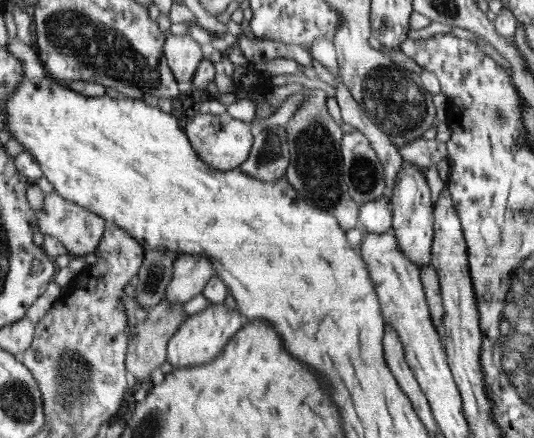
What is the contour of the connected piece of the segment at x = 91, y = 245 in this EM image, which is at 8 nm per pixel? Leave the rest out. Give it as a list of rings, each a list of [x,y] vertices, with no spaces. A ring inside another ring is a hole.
[[[55,192],[45,195],[44,204],[38,211],[37,219],[40,219],[41,233],[51,235],[61,241],[71,258],[81,257],[97,250],[107,231],[103,216],[99,216],[96,212],[89,211],[88,208],[81,207],[80,204],[73,203],[72,200],[65,199]]]

